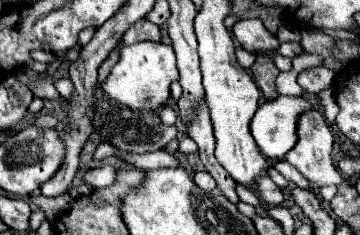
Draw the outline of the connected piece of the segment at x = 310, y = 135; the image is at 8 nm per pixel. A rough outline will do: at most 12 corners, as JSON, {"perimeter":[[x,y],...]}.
{"perimeter":[[319,110],[297,122],[297,144],[285,154],[309,182],[341,184],[333,136]]}

